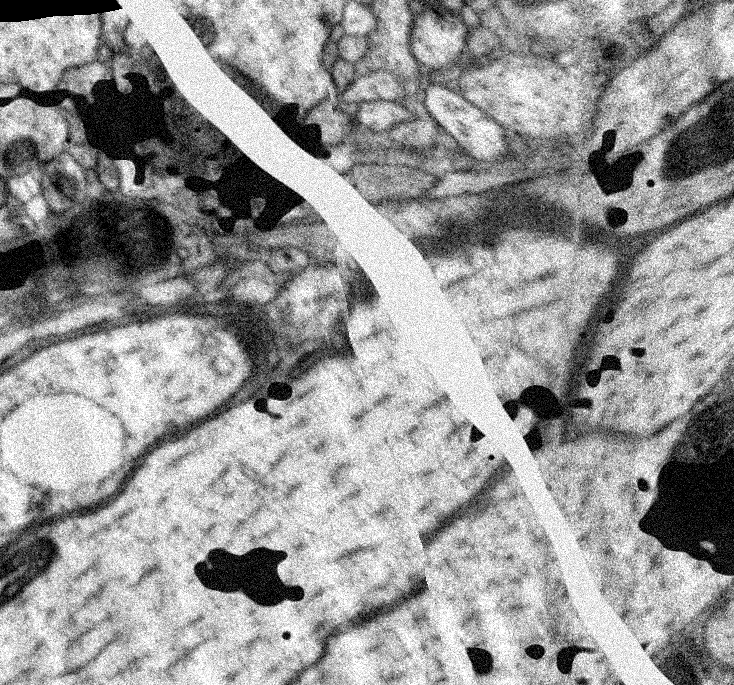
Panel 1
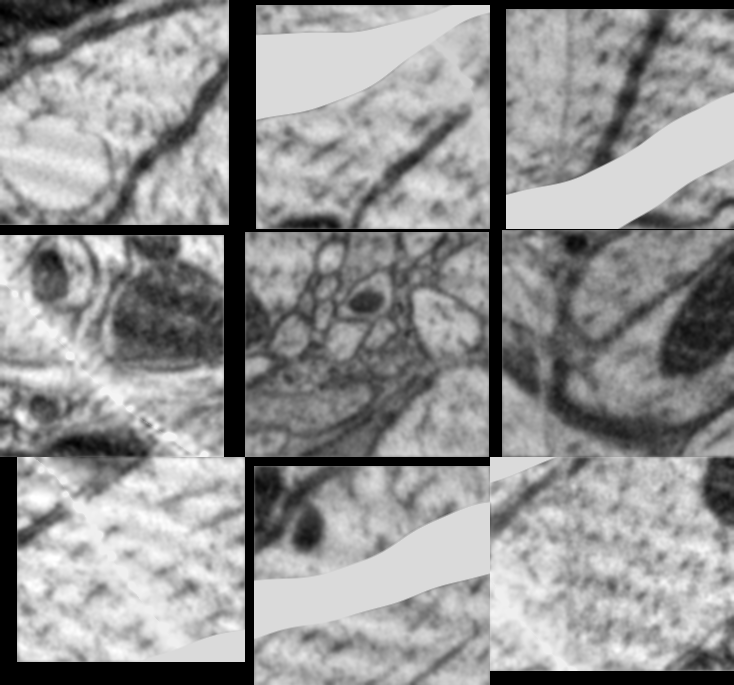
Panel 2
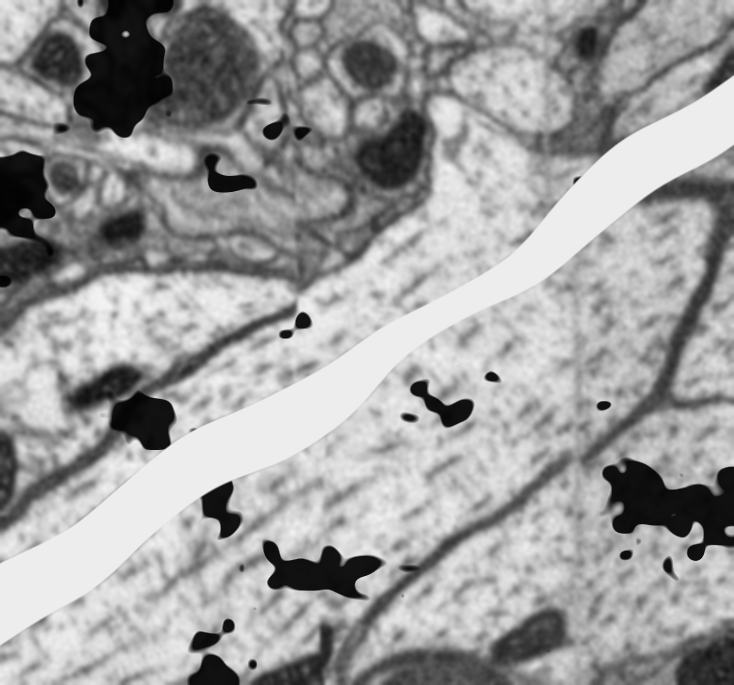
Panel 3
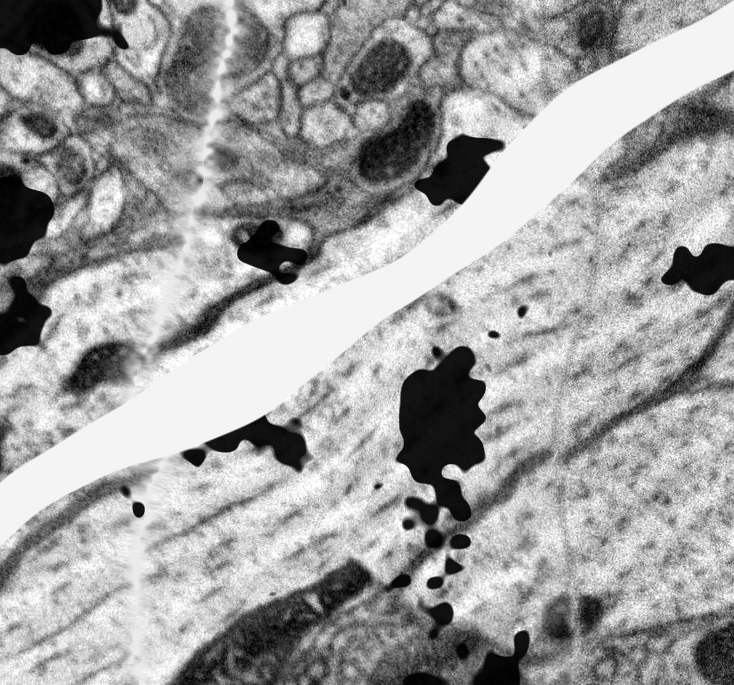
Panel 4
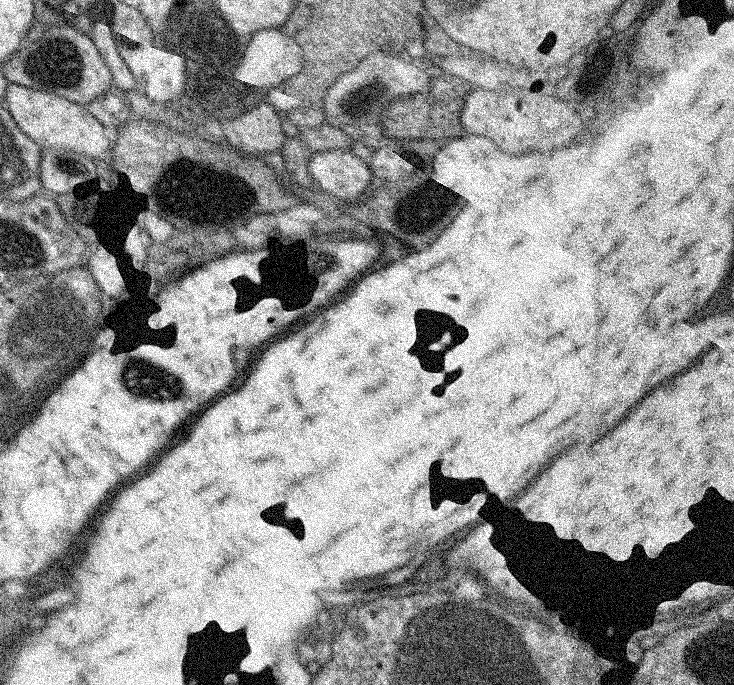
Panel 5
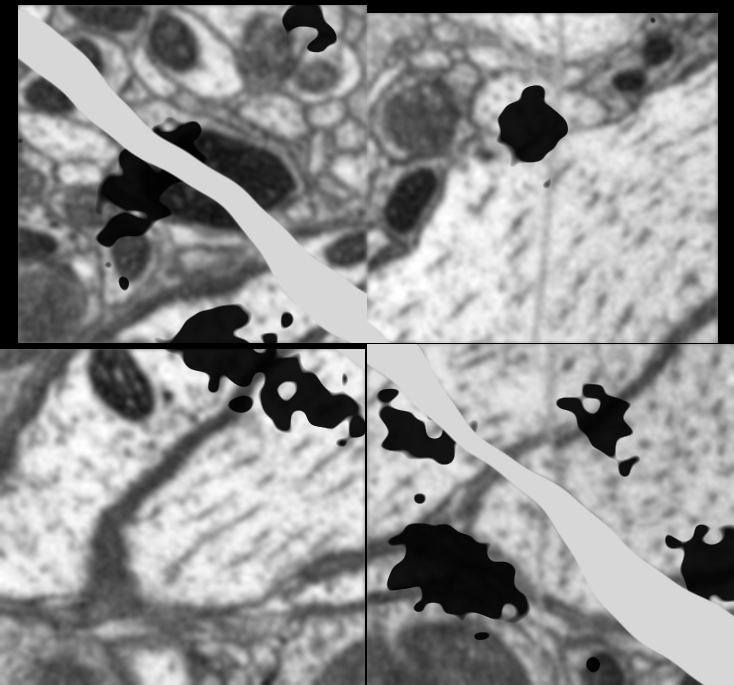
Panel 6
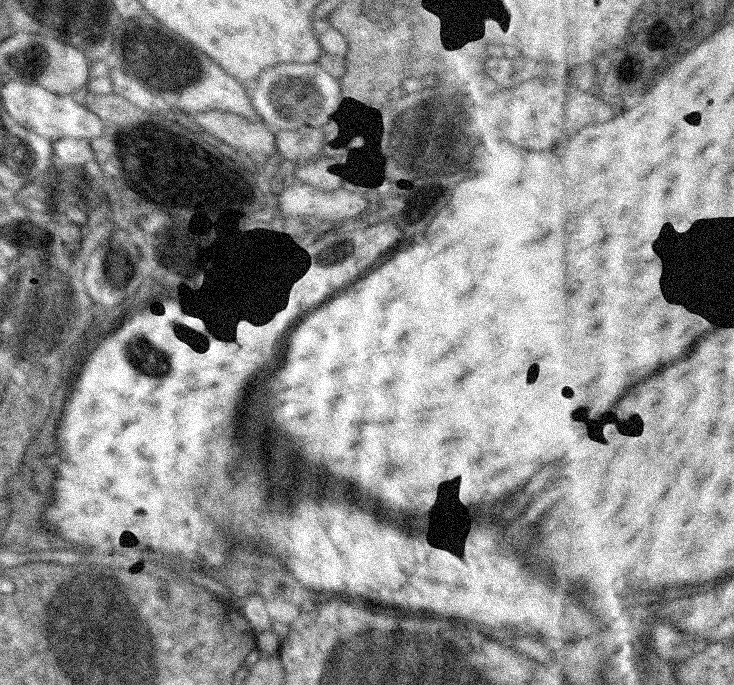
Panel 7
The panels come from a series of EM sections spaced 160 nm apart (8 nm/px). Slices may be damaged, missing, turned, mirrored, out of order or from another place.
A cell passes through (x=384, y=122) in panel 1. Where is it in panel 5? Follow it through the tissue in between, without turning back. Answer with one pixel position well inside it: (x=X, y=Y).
(x=342, y=173)

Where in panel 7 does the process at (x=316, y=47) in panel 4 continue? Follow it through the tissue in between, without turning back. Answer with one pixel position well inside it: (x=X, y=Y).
(x=296, y=95)

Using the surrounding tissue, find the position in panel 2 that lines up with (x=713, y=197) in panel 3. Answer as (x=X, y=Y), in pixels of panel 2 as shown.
(x=684, y=398)

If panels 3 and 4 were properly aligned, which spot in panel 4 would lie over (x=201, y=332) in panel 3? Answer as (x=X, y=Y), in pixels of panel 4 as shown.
(x=197, y=297)

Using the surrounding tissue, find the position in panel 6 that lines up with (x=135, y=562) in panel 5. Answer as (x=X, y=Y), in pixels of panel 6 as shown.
(x=97, y=588)

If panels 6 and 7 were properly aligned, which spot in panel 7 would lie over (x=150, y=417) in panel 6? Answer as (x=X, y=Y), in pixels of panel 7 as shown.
(x=174, y=377)

